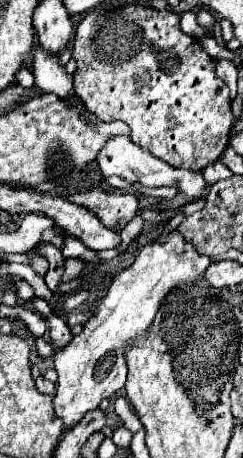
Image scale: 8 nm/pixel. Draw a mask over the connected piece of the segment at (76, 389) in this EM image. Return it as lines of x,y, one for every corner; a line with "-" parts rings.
174,230
164,244
148,242
134,264
112,278
108,294
90,310
84,330
54,354
54,368
58,372
54,412
66,430
72,430
86,412
96,410
104,398
114,398
124,388
128,376
124,360
126,342
146,334
168,290
196,280
208,266
210,258
198,254
194,246

